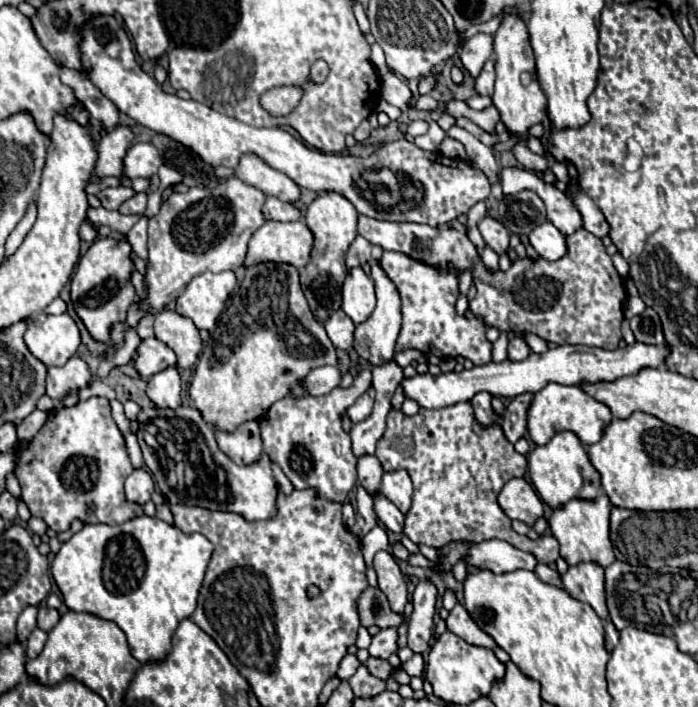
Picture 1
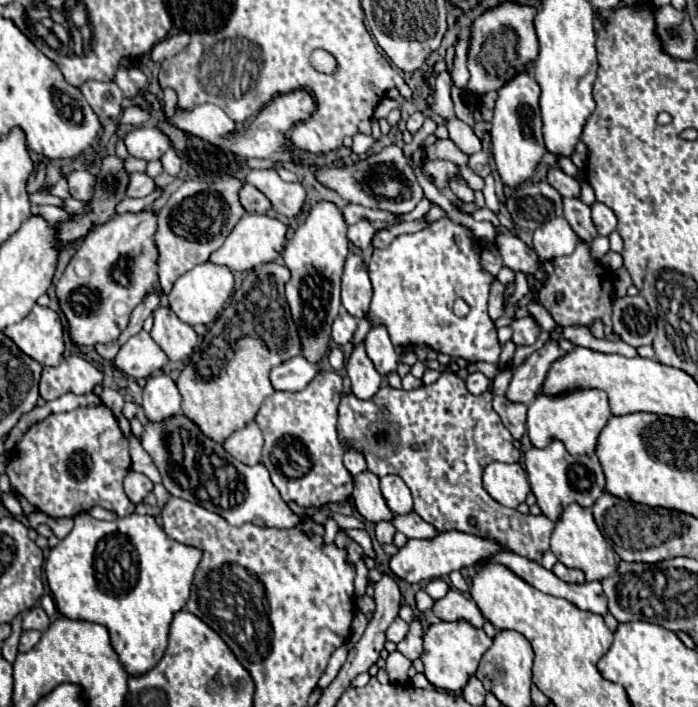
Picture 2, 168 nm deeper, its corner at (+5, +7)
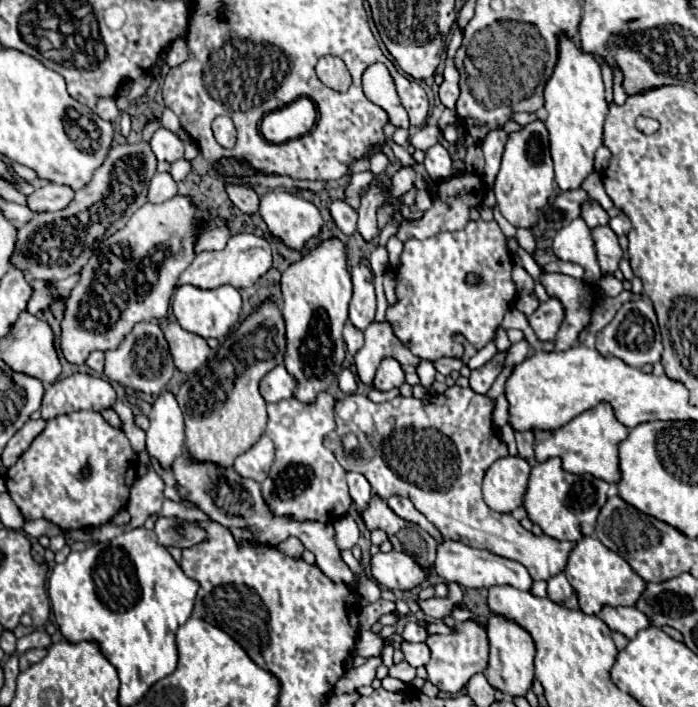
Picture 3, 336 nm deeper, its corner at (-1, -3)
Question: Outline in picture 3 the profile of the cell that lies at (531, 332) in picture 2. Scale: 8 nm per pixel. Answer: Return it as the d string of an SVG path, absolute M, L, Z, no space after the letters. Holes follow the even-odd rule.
M555 298L541 302L539 308L529 316L529 324L539 336L539 340L553 340L561 322L563 322L563 304L559 304L559 300Z

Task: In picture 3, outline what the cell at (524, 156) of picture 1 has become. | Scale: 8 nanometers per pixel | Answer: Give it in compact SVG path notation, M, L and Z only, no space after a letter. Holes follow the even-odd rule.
M589 202L583 204L581 216L583 216L583 220L587 222L589 228L597 228L597 226L607 226L609 224L609 216L599 204L589 204Z

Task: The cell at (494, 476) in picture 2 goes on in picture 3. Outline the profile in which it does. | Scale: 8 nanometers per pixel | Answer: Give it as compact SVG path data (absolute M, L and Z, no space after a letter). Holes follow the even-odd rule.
M505 456L495 460L485 472L483 498L495 512L513 512L523 504L531 466L519 456Z

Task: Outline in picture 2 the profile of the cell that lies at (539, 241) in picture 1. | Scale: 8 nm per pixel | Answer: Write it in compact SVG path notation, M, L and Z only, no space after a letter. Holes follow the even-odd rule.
M553 218L533 230L533 250L541 258L541 262L553 260L557 256L567 256L575 250L577 234L565 222L565 218Z

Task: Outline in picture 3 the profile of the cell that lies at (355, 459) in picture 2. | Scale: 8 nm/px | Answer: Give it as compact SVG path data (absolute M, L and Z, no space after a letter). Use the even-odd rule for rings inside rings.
M349 472L347 474L347 484L349 484L349 494L353 498L353 504L357 506L357 512L363 514L367 510L369 500L371 500L371 486L369 486L369 482L361 474Z

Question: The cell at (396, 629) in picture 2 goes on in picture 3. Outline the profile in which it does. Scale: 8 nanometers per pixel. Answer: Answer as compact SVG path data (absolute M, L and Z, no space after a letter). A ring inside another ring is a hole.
M409 622L407 626L405 626L405 630L403 630L403 638L407 640L407 642L425 642L427 640L427 630L423 628L423 626L419 626L417 622Z

